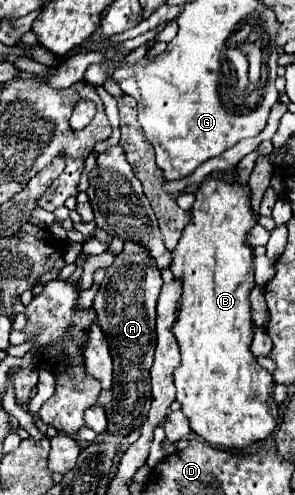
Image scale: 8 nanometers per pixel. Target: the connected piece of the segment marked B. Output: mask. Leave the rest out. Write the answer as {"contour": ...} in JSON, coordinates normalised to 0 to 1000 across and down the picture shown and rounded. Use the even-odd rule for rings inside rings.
{"contour":[[[807,337],[705,354],[658,394],[664,406],[644,422],[651,442],[617,467],[576,535],[590,564],[617,576],[597,648],[583,661],[617,717],[610,737],[590,745],[597,810],[617,818],[617,830],[637,842],[658,875],[671,875],[692,891],[719,899],[814,907],[861,891],[902,887],[936,863],[942,846],[942,818],[915,802],[929,790],[929,766],[888,737],[875,737],[868,717],[847,709],[861,685],[861,653],[841,596],[861,584],[868,568],[854,560],[861,503],[854,495],[841,495],[834,479],[841,467],[875,451],[875,434],[854,430],[854,414],[841,410],[847,374],[814,370]],[[773,349],[793,349],[786,366],[759,362]]]}

